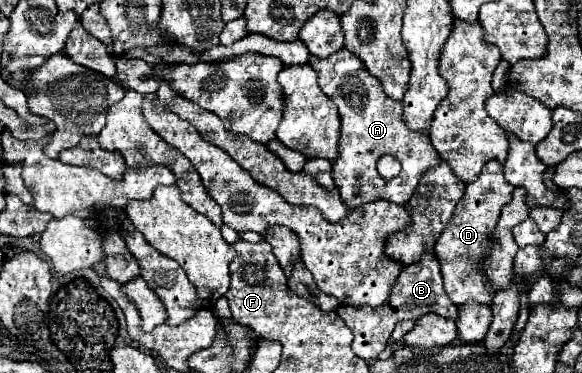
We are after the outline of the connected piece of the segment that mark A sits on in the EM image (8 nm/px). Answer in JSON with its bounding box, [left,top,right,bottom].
[309,48,441,208]

